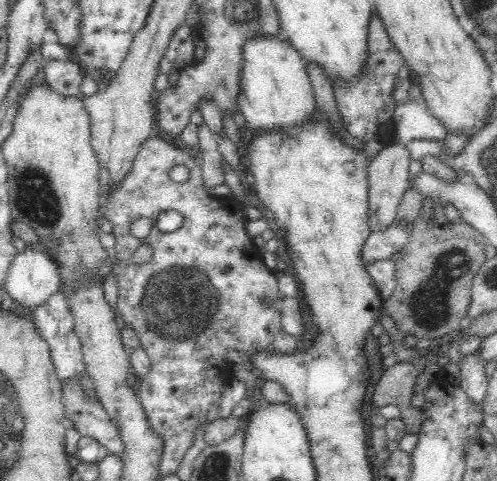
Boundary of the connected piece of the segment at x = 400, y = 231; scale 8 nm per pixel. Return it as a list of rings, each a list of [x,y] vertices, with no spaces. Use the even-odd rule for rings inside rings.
[[[394,221],[389,227],[370,232],[361,249],[361,262],[367,267],[377,260],[387,259],[397,253],[409,241],[412,226]]]

